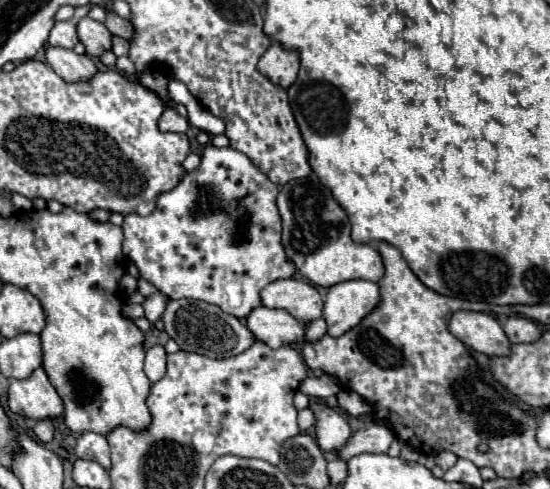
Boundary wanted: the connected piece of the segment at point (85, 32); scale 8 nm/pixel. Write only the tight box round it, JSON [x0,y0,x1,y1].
[77,16,111,56]

